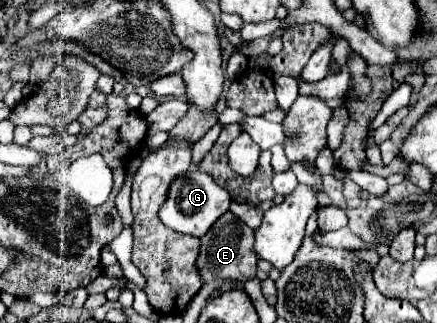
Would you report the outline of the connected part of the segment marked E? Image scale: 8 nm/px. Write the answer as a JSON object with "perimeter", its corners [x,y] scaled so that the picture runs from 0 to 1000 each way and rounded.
{"perimeter":[[[515,659],[478,721],[460,734],[460,783],[451,802],[455,839],[465,870],[487,870],[487,864],[538,864],[538,870],[570,870],[588,845],[588,796],[579,777],[584,752],[584,715],[565,703],[547,672],[533,659]]]}

